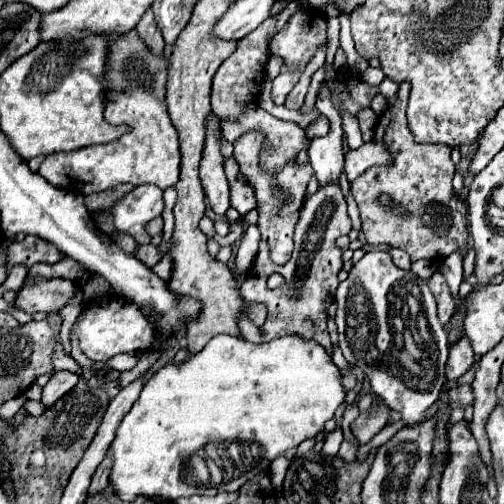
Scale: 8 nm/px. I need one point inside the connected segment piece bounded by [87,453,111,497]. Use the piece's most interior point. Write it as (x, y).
(99, 482)

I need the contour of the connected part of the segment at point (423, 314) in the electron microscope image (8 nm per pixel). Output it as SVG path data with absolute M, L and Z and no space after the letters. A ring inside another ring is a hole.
M367 251L361 261L353 263L349 277L339 283L335 303L335 323L339 329L339 347L343 357L371 379L373 391L383 397L393 411L401 413L405 425L421 423L427 407L435 403L445 383L447 361L447 331L439 325L437 303L427 287L427 281L421 281L411 271L399 269L387 251Z

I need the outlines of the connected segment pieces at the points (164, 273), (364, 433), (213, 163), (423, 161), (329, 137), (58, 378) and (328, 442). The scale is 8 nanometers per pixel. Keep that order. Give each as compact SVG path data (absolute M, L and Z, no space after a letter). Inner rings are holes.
M163 255L163 259L153 267L153 273L159 275L163 281L167 281L171 275L171 259L167 255Z
M381 409L377 411L375 415L369 415L369 413L363 413L359 415L353 423L351 423L351 431L355 433L355 437L361 441L361 443L367 443L369 439L373 439L387 423L389 419L389 409Z
M211 115L207 119L207 143L201 159L201 183L205 187L211 209L223 217L229 209L229 183L223 173L223 155L217 143L219 135L219 119Z
M401 83L395 99L387 107L387 111L379 117L377 123L377 135L379 141L387 147L391 153L389 165L375 165L367 169L363 175L359 175L351 183L351 193L357 201L361 221L363 221L363 233L367 237L369 245L389 245L403 249L411 255L413 261L417 259L443 259L455 249L461 249L465 255L467 247L467 209L463 201L453 191L453 175L455 165L451 163L451 147L449 145L421 145L415 143L411 137L411 131L407 127L407 101L409 101L409 83ZM381 193L389 193L389 197L405 207L411 215L411 219L403 219L399 215L391 215L389 209L381 207L377 203L377 197Z
M339 129L339 133L327 133L325 137L311 139L307 153L319 185L339 185L343 173L343 129Z
M57 371L49 383L43 387L43 397L41 397L41 403L45 407L51 407L55 405L55 401L59 397L63 397L67 391L71 391L73 387L77 385L77 375L71 373L71 371Z
M336 426L335 430L328 434L323 444L323 452L326 455L335 456L338 453L343 439L344 437L341 427Z

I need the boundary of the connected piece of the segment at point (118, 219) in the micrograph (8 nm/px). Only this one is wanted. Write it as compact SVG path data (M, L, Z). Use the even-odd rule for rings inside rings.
M139 185L107 211L119 233L131 235L139 245L151 243L145 225L163 213L163 191L157 185Z

